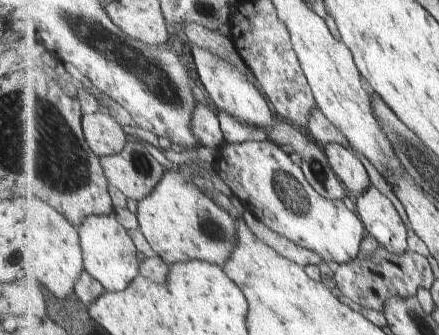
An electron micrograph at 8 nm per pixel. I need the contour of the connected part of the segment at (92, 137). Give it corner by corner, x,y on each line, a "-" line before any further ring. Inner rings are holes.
98,111
83,116
83,131
88,144
102,159
105,156
118,154
125,149
126,132
116,119

